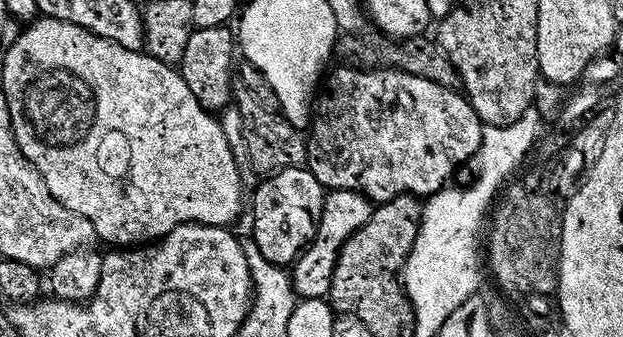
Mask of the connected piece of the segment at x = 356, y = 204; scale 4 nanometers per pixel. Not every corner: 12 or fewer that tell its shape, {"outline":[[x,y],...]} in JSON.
{"outline":[[332,188],[316,234],[289,269],[295,297],[329,297],[344,242],[372,201]]}

